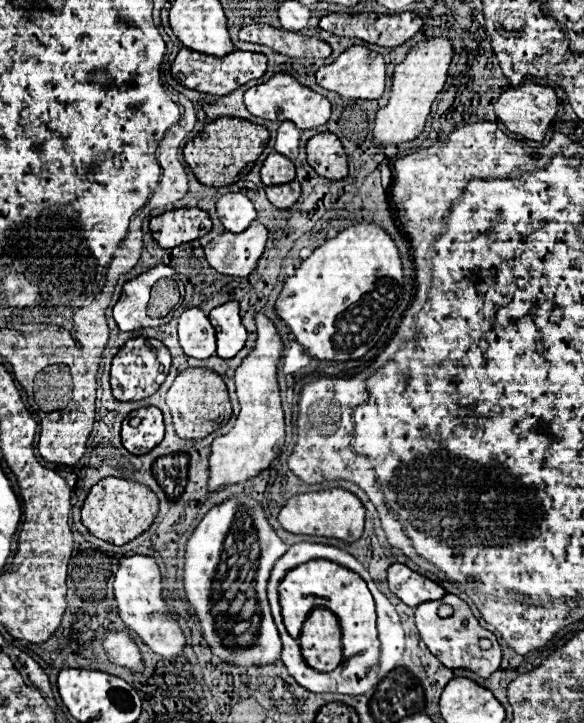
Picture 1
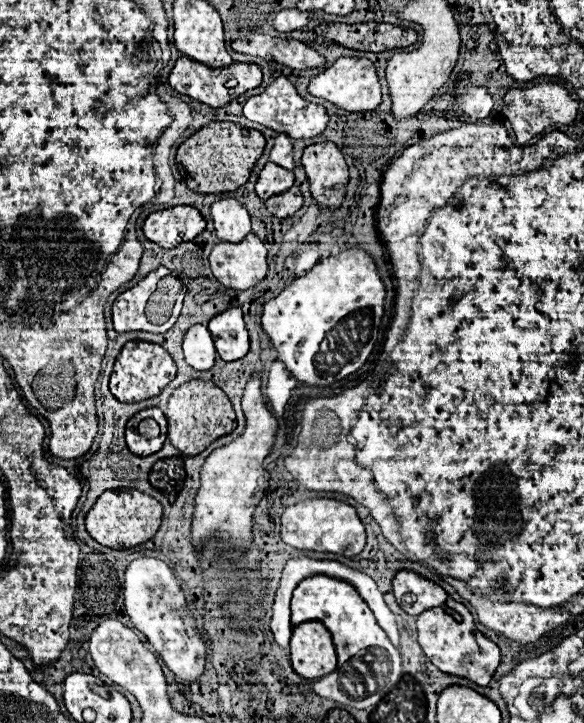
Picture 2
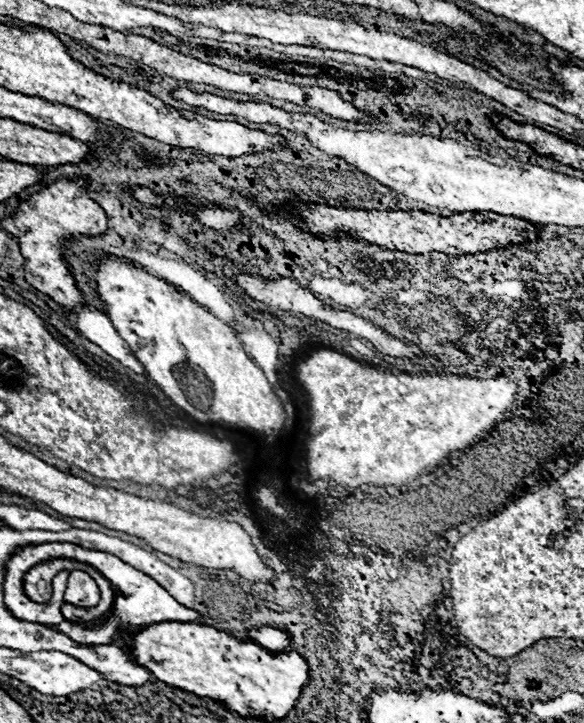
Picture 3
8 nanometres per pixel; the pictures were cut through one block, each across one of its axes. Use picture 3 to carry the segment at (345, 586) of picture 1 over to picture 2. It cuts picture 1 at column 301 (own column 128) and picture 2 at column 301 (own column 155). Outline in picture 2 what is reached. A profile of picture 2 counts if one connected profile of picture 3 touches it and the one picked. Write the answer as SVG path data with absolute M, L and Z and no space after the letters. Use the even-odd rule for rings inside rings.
M314 574L304 578L292 596L292 624L298 626L302 622L320 620L334 636L334 646L338 652L338 664L344 664L344 650L348 646L360 646L360 638L386 638L382 628L376 624L372 610L362 600L362 596L356 592L356 588L344 580L326 576L326 574Z

